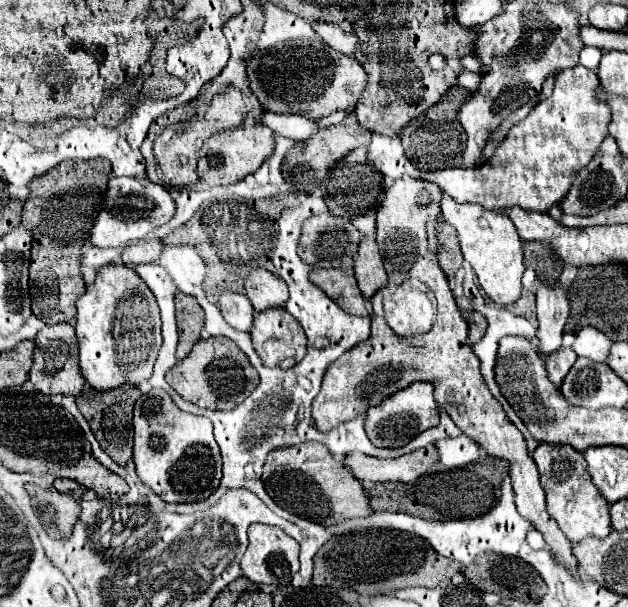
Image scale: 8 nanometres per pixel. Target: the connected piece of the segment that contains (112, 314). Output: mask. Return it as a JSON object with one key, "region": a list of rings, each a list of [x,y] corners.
{"region":[[[107,265],[103,267],[99,273],[97,273],[97,279],[95,283],[91,283],[85,291],[85,295],[81,299],[77,299],[77,325],[75,325],[75,333],[77,333],[77,341],[79,341],[79,367],[81,367],[81,375],[83,379],[87,381],[87,385],[95,391],[113,391],[115,387],[121,387],[121,385],[139,385],[141,381],[149,379],[151,373],[153,373],[153,365],[155,365],[155,357],[161,349],[161,319],[157,319],[157,303],[155,303],[155,297],[153,293],[147,289],[147,285],[127,267],[123,265]]]}

